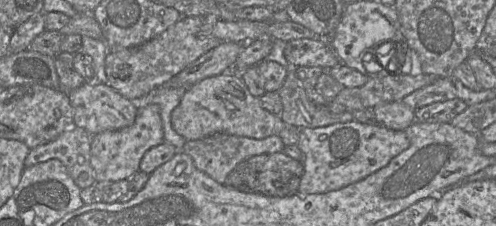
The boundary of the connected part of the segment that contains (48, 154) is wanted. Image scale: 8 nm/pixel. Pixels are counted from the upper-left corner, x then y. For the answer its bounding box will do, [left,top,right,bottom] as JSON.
[24,125,96,190]

